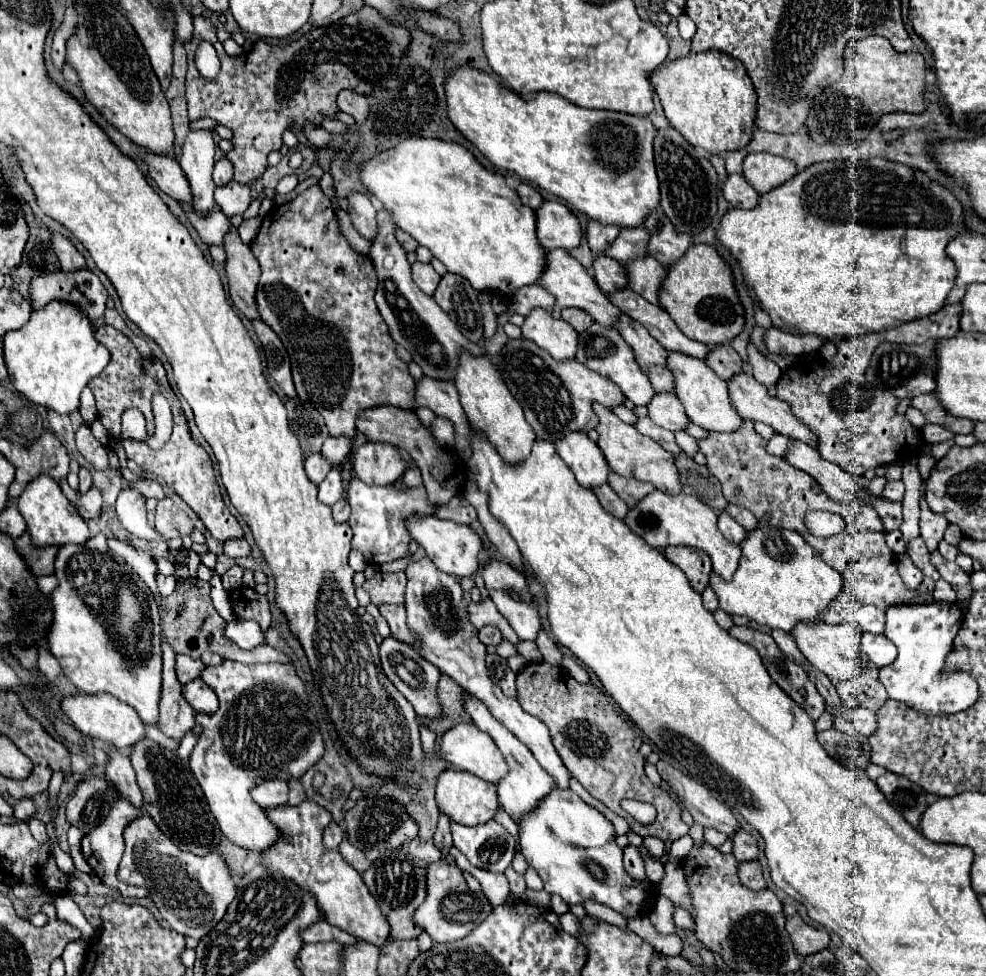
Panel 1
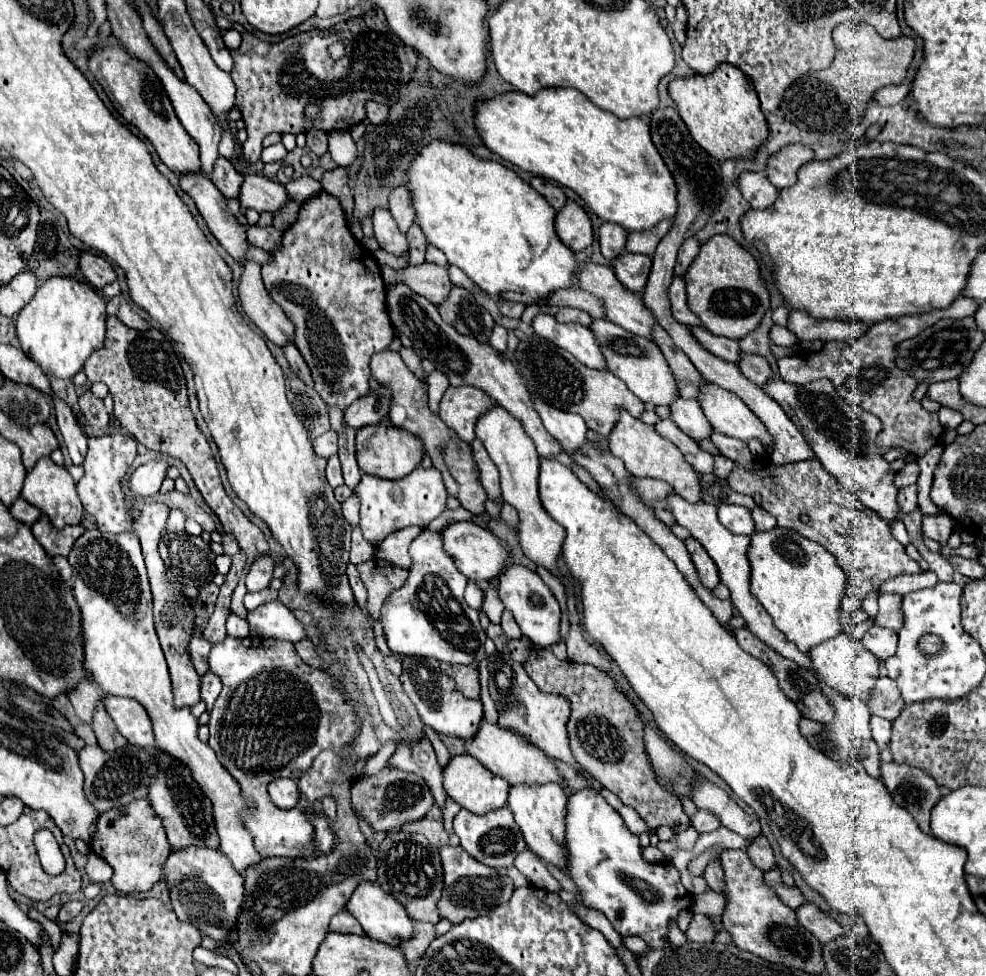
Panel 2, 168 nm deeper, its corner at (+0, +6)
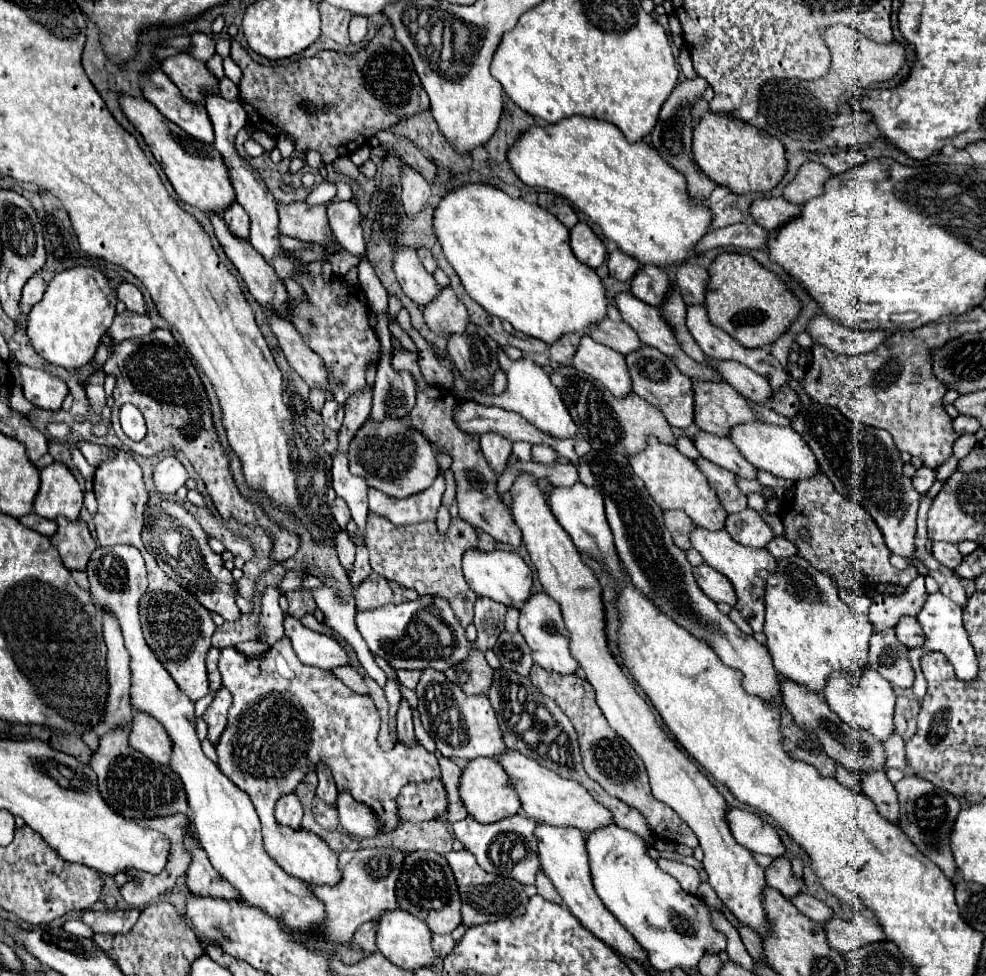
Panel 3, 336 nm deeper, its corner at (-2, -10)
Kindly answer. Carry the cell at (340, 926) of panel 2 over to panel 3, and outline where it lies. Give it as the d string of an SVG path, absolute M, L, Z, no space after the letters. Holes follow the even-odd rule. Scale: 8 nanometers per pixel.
M367 922L367 924L359 926L357 932L355 932L355 936L353 936L353 942L359 944L361 948L365 948L367 954L377 952L377 944L375 944L377 928L379 928L379 922Z

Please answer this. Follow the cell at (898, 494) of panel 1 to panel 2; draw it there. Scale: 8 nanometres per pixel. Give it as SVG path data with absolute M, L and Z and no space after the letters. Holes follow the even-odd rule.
M917 462L905 464L905 466L895 474L893 484L895 484L897 488L905 488L905 486L909 486L909 484L915 484L915 482L917 482L917 476L919 476L919 466L917 466Z

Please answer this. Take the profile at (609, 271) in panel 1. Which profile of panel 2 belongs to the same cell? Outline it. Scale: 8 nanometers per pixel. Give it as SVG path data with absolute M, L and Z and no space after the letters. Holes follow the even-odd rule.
M619 254L613 260L613 272L617 280L631 292L645 290L645 282L651 270L651 258L641 254Z

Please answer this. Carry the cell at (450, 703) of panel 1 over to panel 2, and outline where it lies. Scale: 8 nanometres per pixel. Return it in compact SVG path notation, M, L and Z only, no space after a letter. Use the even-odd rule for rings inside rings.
M441 664L441 672L445 672L447 676L451 676L457 684L457 692L461 692L465 698L469 700L477 700L479 698L479 672L477 668L469 668L469 666L449 666L449 664Z

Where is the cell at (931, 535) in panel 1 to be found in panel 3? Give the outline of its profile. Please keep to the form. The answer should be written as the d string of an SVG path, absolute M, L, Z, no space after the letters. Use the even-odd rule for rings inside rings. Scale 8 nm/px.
M933 542L933 556L951 570L955 570L963 560L959 548L955 544L947 544L947 542Z

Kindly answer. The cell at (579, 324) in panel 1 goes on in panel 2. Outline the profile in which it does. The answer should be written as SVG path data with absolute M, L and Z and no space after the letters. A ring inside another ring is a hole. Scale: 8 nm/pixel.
M559 308L555 318L559 322L579 322L579 324L585 324L585 326L593 322L589 314L585 314L583 310L577 310L577 308Z

